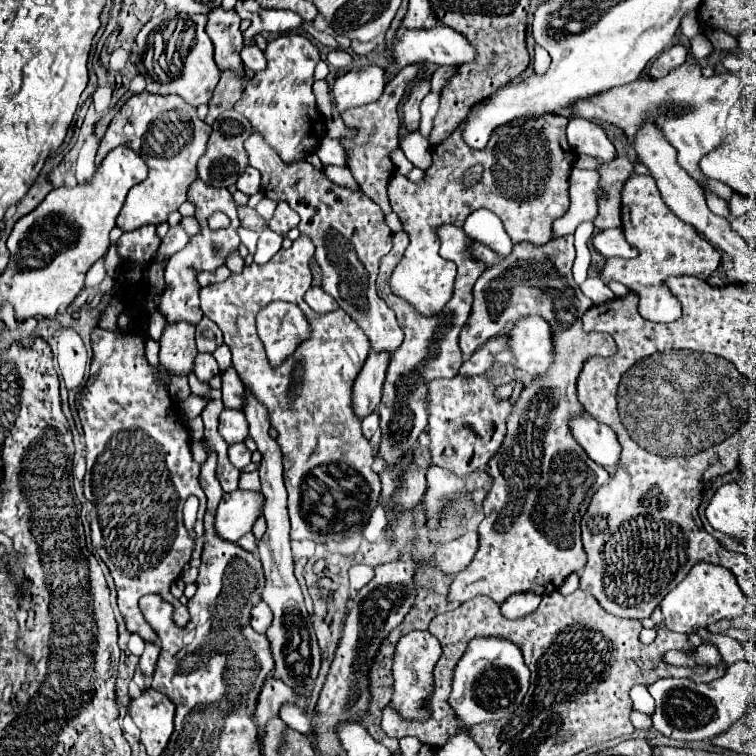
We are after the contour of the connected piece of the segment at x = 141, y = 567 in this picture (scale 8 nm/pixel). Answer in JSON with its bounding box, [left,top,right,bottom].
[76,328,206,642]

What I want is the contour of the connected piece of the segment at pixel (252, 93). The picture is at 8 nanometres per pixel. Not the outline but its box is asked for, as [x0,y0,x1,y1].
[236,34,324,162]

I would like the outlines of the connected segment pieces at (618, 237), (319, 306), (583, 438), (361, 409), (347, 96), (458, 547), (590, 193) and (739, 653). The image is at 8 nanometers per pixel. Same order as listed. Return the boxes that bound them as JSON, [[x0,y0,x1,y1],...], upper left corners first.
[[592,228,638,258],[306,288,338,312],[570,410,620,466],[352,350,390,418],[332,66,386,112],[432,530,478,574],[554,168,599,238],[694,630,748,664]]

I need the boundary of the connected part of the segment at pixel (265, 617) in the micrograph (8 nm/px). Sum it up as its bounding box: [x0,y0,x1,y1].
[252,602,272,634]

